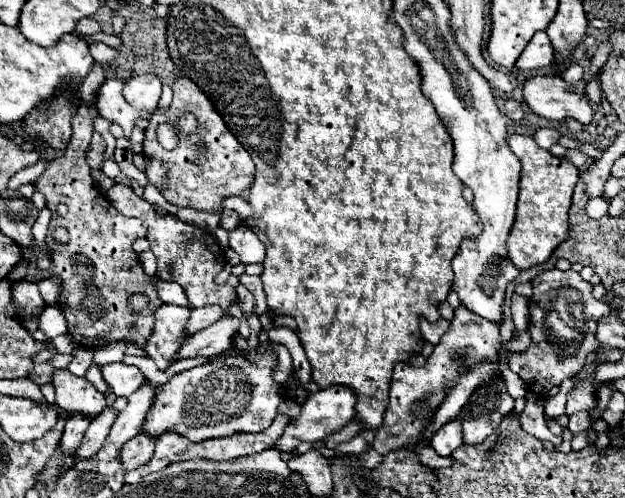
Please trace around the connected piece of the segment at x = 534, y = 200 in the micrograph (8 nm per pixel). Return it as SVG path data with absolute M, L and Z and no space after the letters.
M512 134L508 138L508 146L522 162L518 210L508 238L508 254L518 270L528 270L540 262L546 262L556 246L568 238L568 210L574 186L578 182L578 168L564 158L552 156L530 136Z

